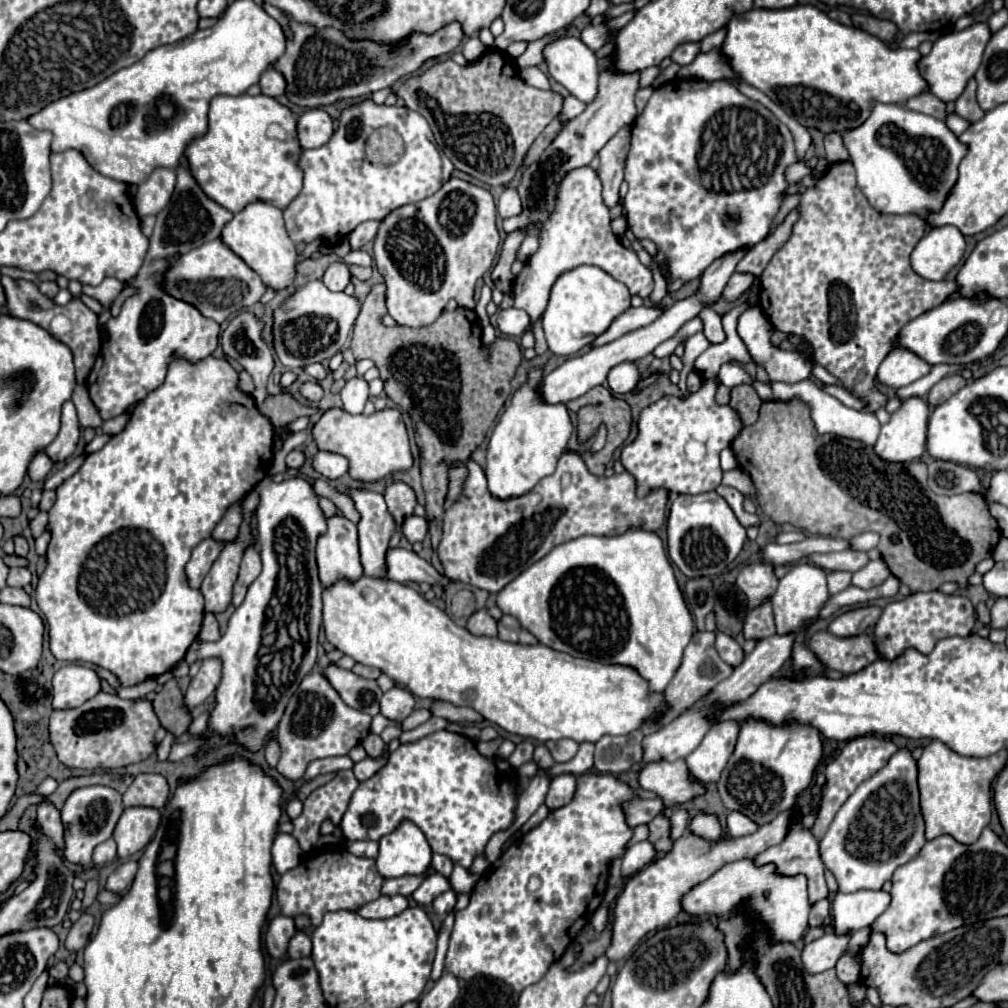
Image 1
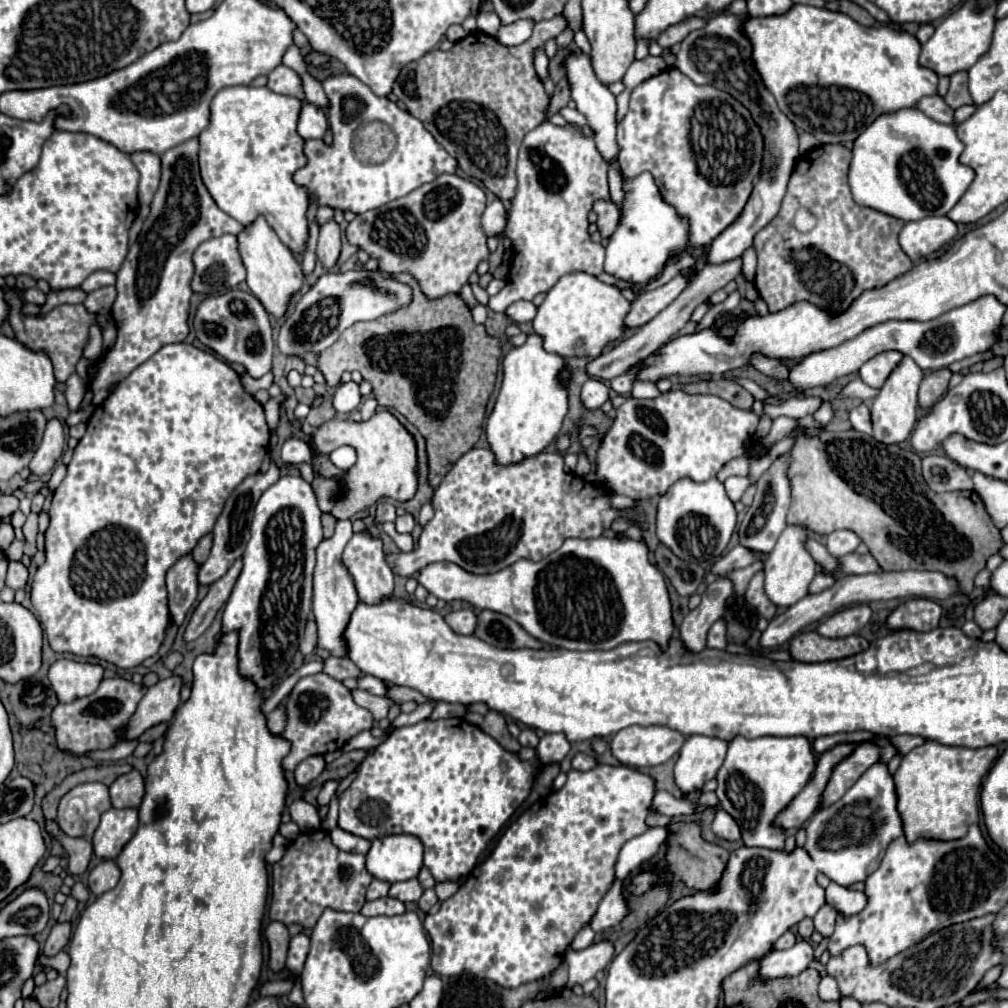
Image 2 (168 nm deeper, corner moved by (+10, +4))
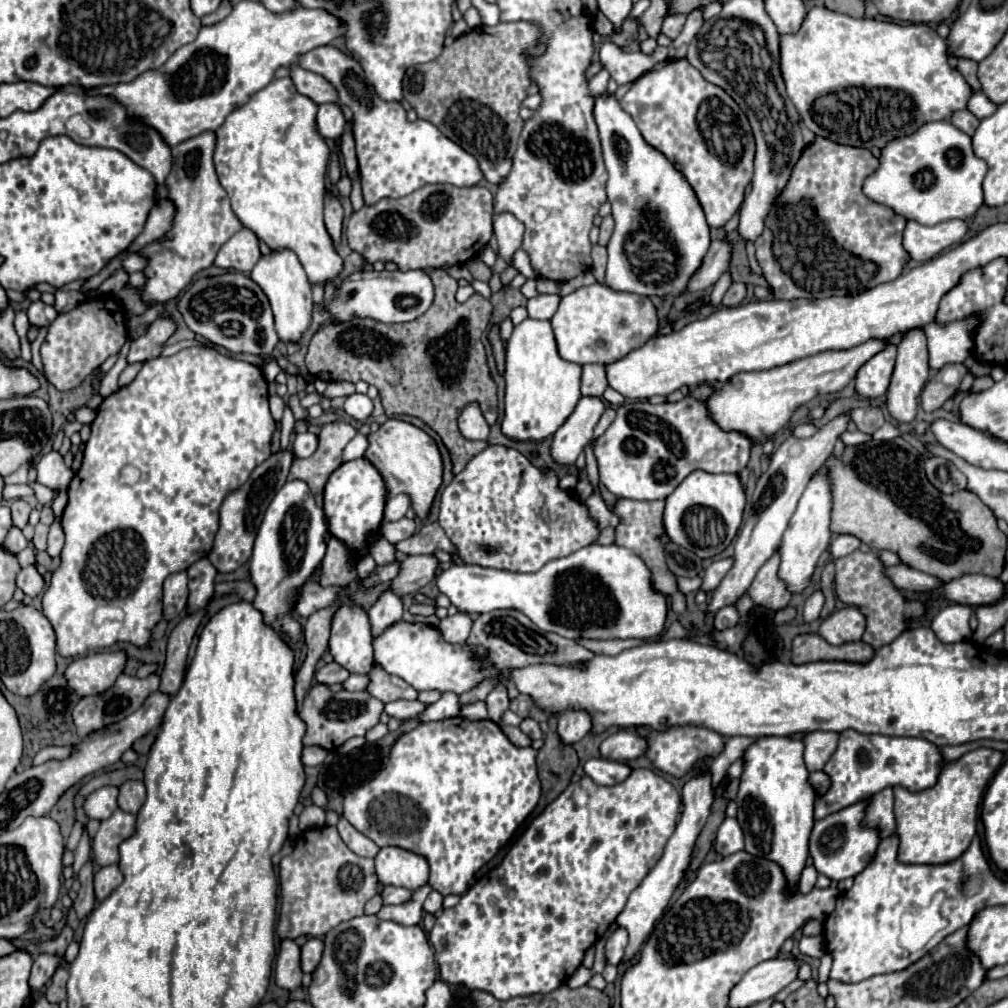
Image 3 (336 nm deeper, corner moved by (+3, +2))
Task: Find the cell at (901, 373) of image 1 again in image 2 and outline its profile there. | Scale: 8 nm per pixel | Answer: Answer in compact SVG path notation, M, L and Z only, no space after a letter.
M882 352L874 358L870 358L860 370L860 378L868 384L868 386L874 386L874 388L880 388L884 386L884 382L888 380L888 374L892 374L892 370L900 364L900 358L904 358L904 354L900 352Z

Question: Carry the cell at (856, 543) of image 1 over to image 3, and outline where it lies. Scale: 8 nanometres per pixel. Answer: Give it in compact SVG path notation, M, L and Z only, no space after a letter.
M841 534L841 536L837 536L837 538L831 542L829 552L831 552L833 558L841 558L841 556L847 556L847 554L855 552L859 546L861 546L861 542L859 542L855 536Z

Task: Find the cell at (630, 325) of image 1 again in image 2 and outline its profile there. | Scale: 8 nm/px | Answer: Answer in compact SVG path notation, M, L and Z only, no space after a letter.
M678 274L668 284L660 286L660 288L656 288L652 292L646 292L646 294L638 296L632 302L632 308L626 314L626 318L624 318L624 326L636 330L636 328L648 324L656 314L660 314L668 304L672 304L686 286L688 286L688 282Z

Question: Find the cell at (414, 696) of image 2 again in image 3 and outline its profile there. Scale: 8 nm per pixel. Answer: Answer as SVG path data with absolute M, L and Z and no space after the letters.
M375 664L367 676L369 676L371 684L367 684L365 690L371 696L379 698L383 704L395 702L395 700L417 700L419 692L415 688L411 688L399 676L391 676L391 674L383 672L383 668L379 668L379 664Z

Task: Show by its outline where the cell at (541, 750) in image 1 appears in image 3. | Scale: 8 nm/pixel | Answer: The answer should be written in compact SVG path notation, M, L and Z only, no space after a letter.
M525 718L521 724L519 724L519 728L531 738L531 740L537 740L537 738L541 738L543 736L543 732L541 732L541 728L539 728L539 724L533 720L533 718Z

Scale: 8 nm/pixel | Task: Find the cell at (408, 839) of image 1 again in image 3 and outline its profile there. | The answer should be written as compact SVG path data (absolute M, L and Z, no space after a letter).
M381 848L375 856L377 878L383 886L403 886L407 890L417 890L427 884L429 864L423 856L417 856L403 848Z

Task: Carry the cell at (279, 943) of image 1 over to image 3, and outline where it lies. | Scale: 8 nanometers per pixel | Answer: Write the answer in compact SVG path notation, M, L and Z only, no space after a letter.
M283 940L277 962L275 962L275 984L285 990L297 990L301 986L301 968L299 968L299 946L293 940Z

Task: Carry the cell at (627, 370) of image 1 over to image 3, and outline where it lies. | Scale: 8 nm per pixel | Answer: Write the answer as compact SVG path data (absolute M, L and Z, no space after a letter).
M585 396L579 400L573 414L553 434L551 456L557 464L561 466L575 464L577 456L593 440L593 428L599 422L603 410L605 404L601 398Z

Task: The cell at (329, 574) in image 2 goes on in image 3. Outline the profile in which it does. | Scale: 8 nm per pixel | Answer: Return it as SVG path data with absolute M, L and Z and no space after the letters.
M343 604L333 616L329 652L335 662L347 668L351 674L367 674L373 668L373 644L371 644L369 618L363 608Z

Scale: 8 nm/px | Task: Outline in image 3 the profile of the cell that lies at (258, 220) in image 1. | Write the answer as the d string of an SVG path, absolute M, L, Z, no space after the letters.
M291 250L283 252L271 252L269 256L263 256L255 268L251 270L251 280L255 280L263 292L267 294L273 316L275 316L275 332L281 342L299 342L301 336L307 332L313 320L313 300L311 300L311 284L307 280L307 274L303 266L299 264L297 256Z

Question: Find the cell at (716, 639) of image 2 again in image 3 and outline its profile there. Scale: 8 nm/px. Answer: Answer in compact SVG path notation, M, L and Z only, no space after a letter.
M735 606L721 608L715 614L715 628L717 630L725 630L725 628L731 628L731 626L737 626L737 624L739 624L739 612L735 610Z

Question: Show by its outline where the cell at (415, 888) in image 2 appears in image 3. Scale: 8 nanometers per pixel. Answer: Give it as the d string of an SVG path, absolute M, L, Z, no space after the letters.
M383 886L381 890L381 898L383 898L383 904L403 904L411 898L411 890L407 888L399 888L399 886Z

